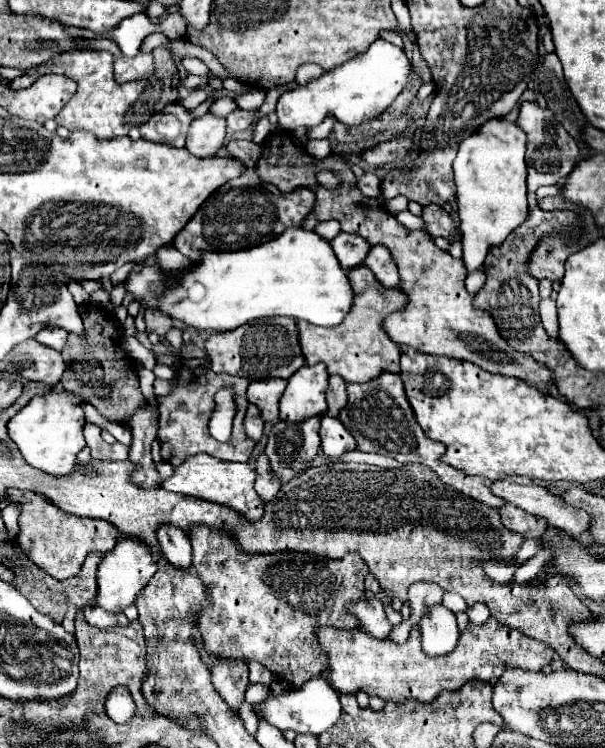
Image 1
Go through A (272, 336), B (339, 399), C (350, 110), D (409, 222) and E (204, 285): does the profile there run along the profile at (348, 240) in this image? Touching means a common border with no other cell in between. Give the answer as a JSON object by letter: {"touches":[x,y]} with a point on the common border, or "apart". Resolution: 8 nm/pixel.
{"A":"apart","B":"apart","C":"apart","D":"apart","E":{"touches":[336,258]}}

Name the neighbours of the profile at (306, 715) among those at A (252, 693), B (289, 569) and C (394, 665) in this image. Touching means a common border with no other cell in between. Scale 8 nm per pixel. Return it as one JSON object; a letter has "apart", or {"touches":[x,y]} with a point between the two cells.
{"A":{"touches":[260,701]},"B":{"touches":[307,680]},"C":{"touches":[330,684]}}

